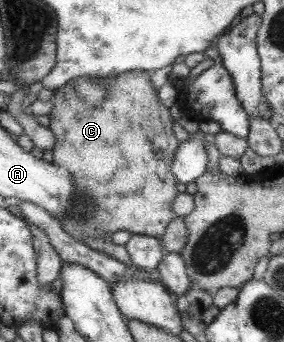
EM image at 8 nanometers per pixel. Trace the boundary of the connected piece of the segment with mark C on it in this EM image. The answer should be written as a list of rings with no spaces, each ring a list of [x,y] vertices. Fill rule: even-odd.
[[[133,71],[120,77],[105,80],[109,94],[101,106],[87,104],[77,90],[75,82],[59,89],[54,97],[55,106],[51,115],[51,130],[56,133],[58,142],[54,150],[54,162],[73,171],[77,183],[77,198],[70,213],[60,218],[63,226],[74,238],[107,238],[120,230],[128,230],[132,235],[150,235],[157,239],[166,232],[168,223],[176,218],[173,210],[177,200],[177,178],[172,174],[172,160],[177,154],[178,140],[174,136],[174,120],[158,102],[159,92],[154,90],[148,72]]]

